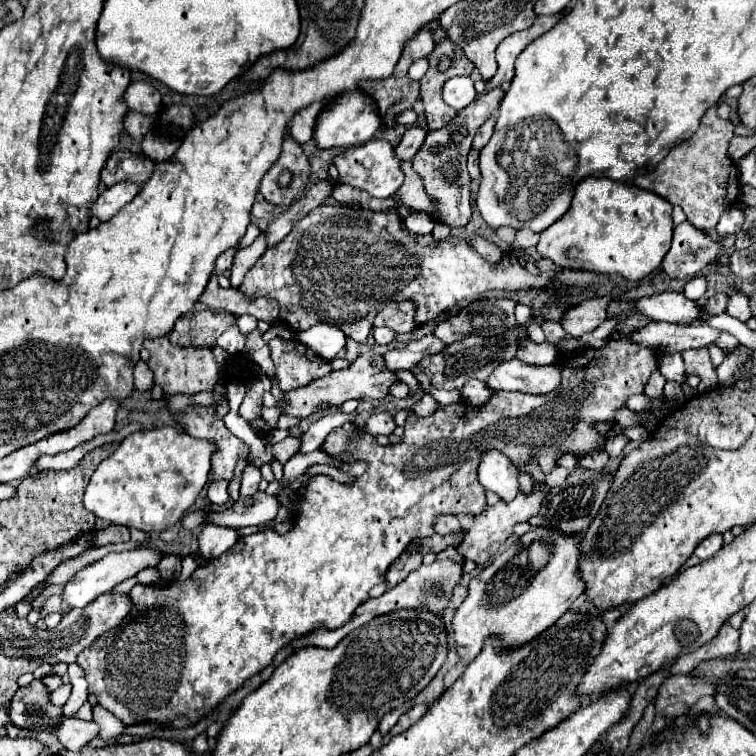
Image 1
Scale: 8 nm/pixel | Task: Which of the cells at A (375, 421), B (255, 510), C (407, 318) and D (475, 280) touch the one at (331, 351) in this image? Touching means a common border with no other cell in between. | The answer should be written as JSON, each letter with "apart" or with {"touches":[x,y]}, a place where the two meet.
{"A":"apart","B":"apart","C":"apart","D":{"touches":[325,323]}}

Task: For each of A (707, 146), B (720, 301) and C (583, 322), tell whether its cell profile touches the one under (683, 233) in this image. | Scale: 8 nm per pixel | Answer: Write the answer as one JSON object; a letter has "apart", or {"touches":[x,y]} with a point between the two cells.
{"A":{"touches":[698,228]},"B":"apart","C":"apart"}

